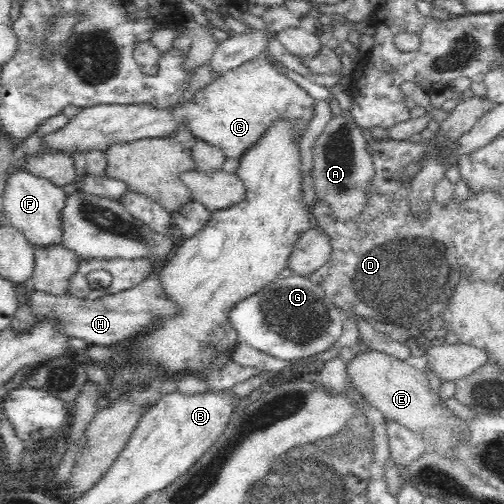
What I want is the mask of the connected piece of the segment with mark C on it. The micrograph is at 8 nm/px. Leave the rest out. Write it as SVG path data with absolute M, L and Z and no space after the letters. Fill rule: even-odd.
M266 56L247 60L235 69L220 73L192 99L172 108L156 108L148 104L99 104L83 108L64 128L44 134L44 149L64 151L73 155L76 150L105 150L116 143L138 139L169 137L178 126L187 124L196 139L223 150L225 157L238 160L250 147L259 142L272 123L288 119L292 123L293 140L298 143L308 122L314 116L315 100L302 87L278 72Z

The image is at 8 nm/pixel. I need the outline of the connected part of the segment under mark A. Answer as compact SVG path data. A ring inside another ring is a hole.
M342 112L328 120L324 132L314 142L312 173L317 202L326 202L339 222L350 222L360 216L368 202L375 169L367 141L350 112L347 115Z

